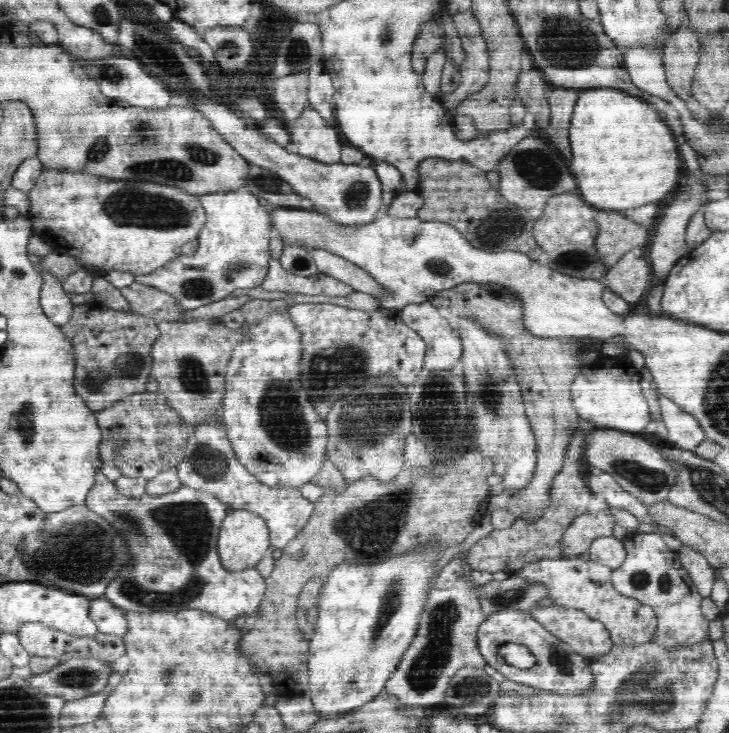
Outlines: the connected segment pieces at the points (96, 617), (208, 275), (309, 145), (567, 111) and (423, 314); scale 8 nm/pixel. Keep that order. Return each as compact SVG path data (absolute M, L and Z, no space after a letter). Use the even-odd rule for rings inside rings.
M104 597L91 600L91 620L97 624L100 633L123 637L128 633L125 612L114 607Z
M245 187L234 191L204 193L199 199L204 207L207 219L197 236L199 246L196 253L192 256L185 256L184 254L178 256L178 259L171 260L162 268L157 268L150 274L135 275L134 278L140 284L167 292L167 294L173 296L177 306L186 311L222 300L237 288L246 289L262 286L271 259L269 252L269 242L272 236L270 207L263 203L261 199L254 196Z
M311 107L293 122L286 124L291 143L296 144L298 155L316 160L318 163L340 163L343 144L334 128L328 128L326 121Z
M556 88L549 96L551 116L545 132L551 140L554 140L553 144L557 146L559 152L562 152L562 156L566 156L566 160L570 160L572 156L568 142L568 128L579 96L580 90L570 90L570 88Z
M430 301L401 308L404 323L414 329L426 343L423 368L446 371L460 360L463 350L452 319Z

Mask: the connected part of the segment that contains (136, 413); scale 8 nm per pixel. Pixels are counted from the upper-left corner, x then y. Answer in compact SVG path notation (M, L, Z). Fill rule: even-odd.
M142 392L97 412L98 426L102 431L98 453L102 462L118 465L124 476L146 481L176 468L185 456L192 428L166 400L166 395L160 392Z

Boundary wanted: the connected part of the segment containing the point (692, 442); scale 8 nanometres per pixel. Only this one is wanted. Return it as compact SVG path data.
M658 397L662 420L668 429L667 442L687 452L694 452L706 439L704 429L698 419L689 412L684 412L670 397Z

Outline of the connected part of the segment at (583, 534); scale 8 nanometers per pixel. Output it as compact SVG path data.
M606 510L574 517L561 536L561 558L574 559L588 553L595 538L612 535L615 524L614 517Z

